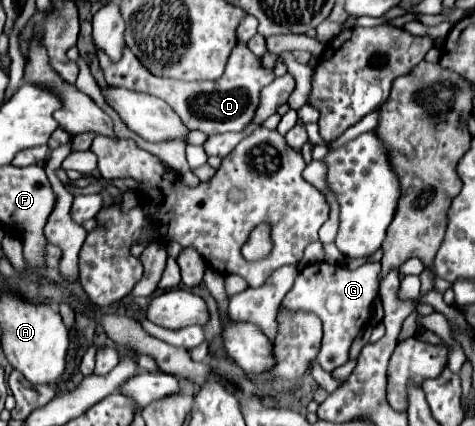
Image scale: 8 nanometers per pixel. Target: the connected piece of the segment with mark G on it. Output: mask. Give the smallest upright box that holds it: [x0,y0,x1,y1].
[280,262,380,372]

